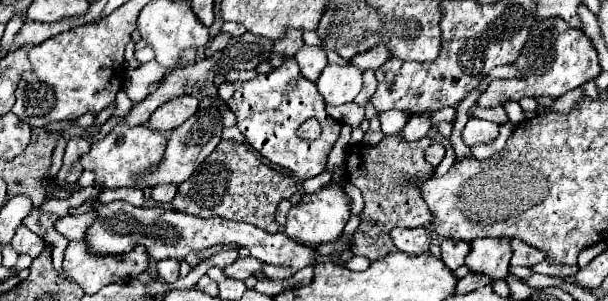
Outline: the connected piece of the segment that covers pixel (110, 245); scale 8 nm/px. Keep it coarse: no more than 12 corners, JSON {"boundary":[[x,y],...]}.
{"boundary":[[126,201],[96,203],[86,243],[96,255],[144,245],[184,259],[212,245],[294,271],[316,265],[314,247],[250,223],[200,219]]}

